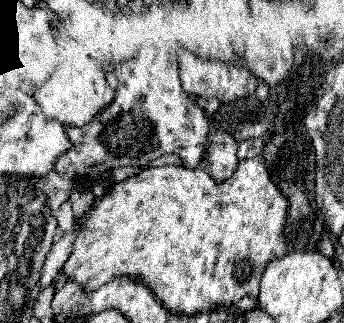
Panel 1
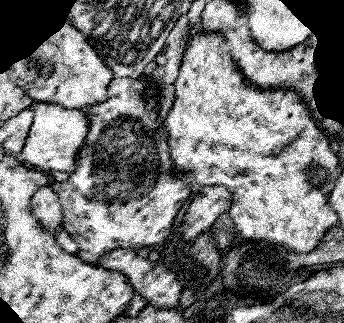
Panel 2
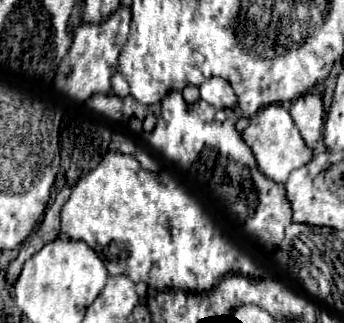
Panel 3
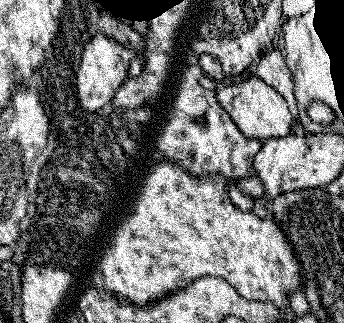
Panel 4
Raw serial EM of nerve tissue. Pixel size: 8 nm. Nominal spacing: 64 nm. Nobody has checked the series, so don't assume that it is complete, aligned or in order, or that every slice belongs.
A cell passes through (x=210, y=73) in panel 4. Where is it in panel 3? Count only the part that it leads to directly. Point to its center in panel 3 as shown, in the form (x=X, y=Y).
(x=219, y=93)

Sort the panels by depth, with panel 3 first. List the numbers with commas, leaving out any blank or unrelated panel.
3, 2, 1, 4

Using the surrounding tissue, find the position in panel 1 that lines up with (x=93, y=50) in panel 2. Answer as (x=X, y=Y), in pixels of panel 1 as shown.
(x=15, y=172)

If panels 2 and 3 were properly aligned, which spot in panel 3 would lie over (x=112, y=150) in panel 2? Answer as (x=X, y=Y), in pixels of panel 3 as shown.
(x=232, y=186)

